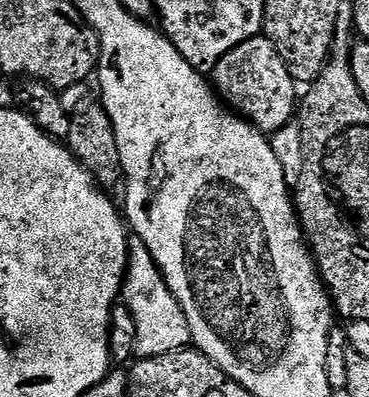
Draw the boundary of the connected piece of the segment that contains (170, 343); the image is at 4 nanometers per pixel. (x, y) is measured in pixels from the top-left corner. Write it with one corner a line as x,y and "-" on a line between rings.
130,238
130,254
126,257
126,280
122,283
121,301
132,312
136,320
136,348
138,358
155,358
168,352
185,350
191,345
188,320
184,308
172,296
152,252
139,238

